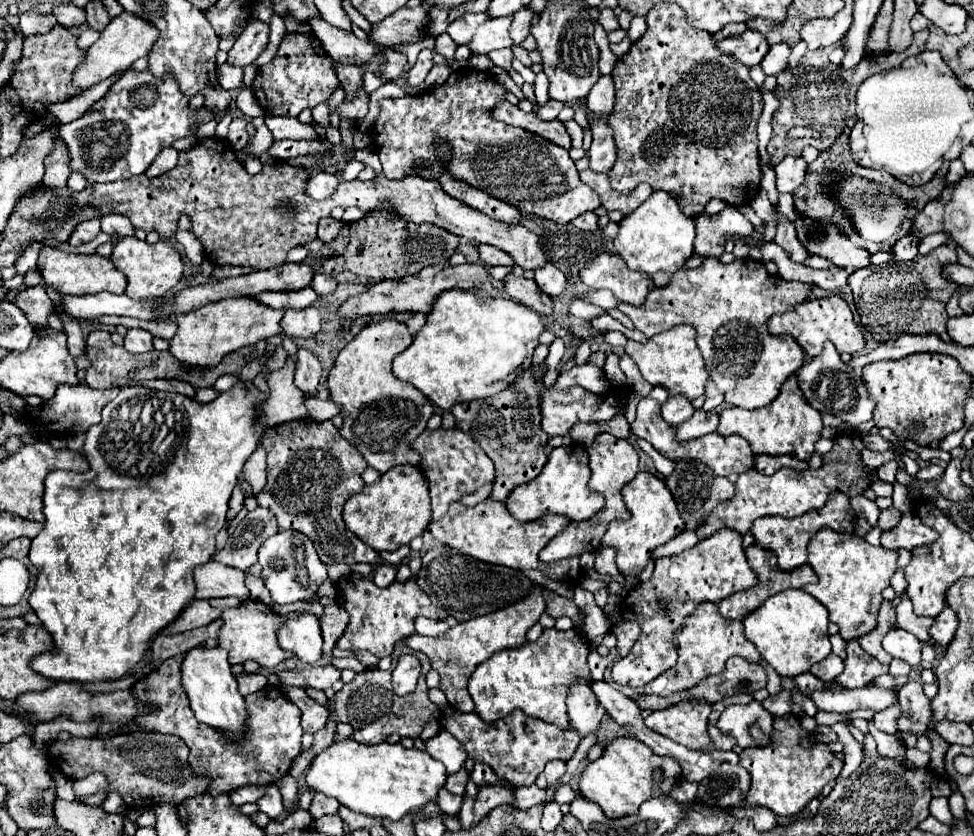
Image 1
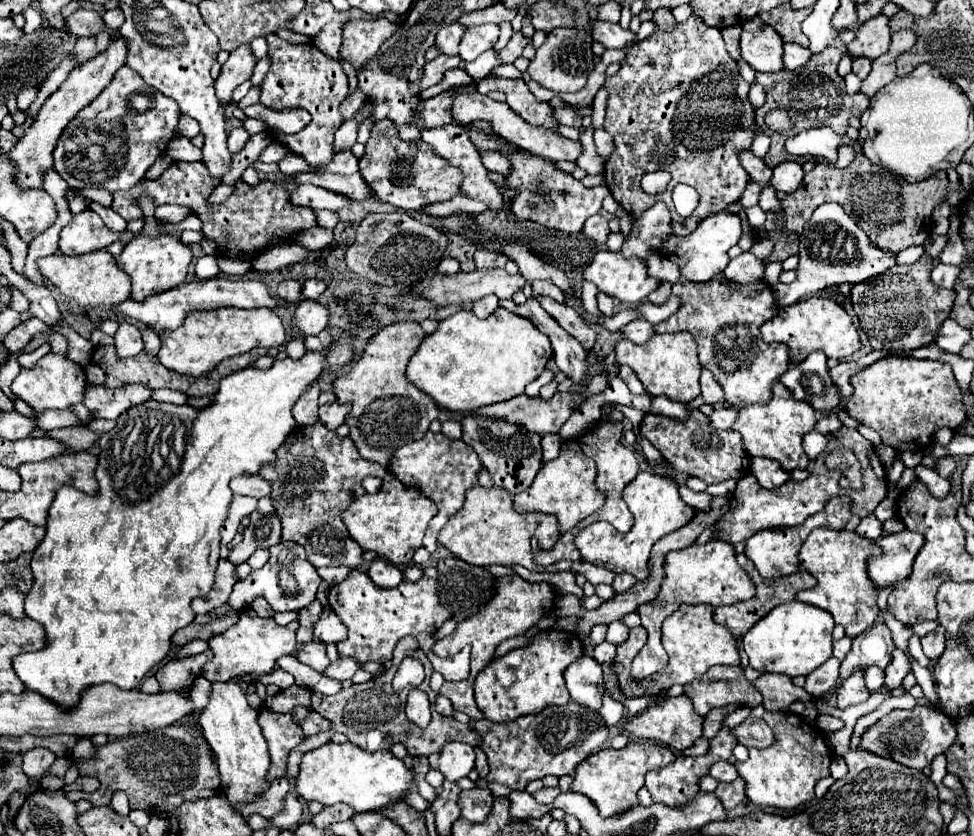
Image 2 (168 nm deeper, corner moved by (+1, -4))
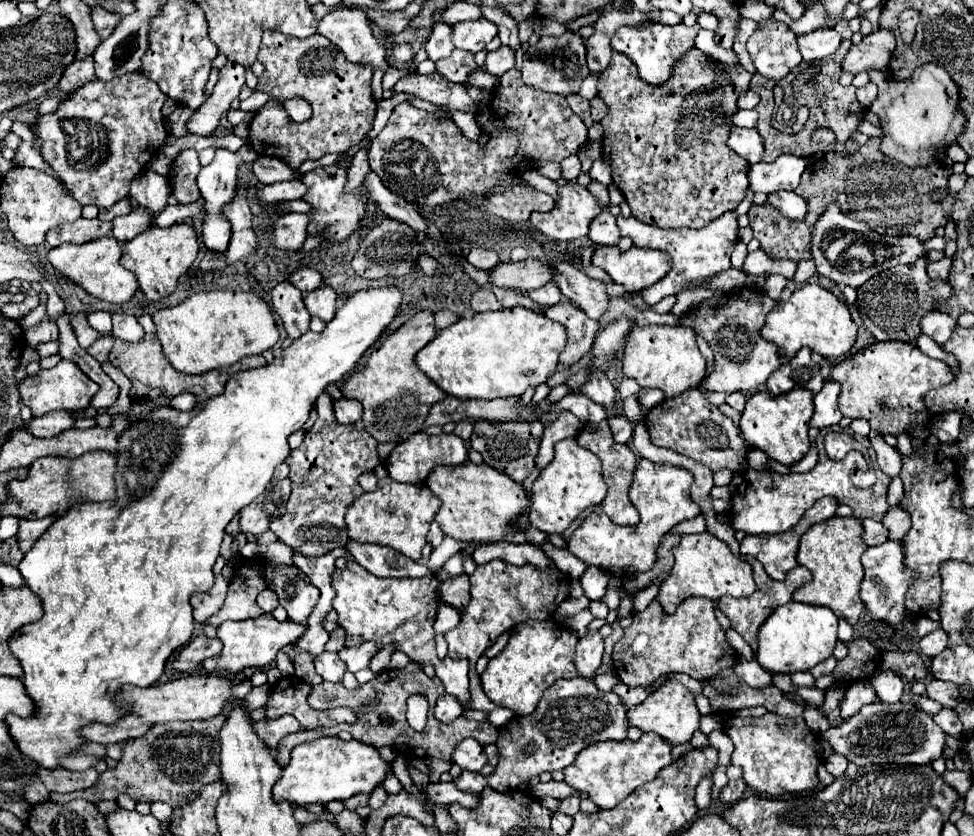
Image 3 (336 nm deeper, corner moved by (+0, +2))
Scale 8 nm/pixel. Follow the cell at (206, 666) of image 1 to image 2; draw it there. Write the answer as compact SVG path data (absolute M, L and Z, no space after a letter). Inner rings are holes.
M211 682L209 704L199 716L203 736L219 758L219 776L221 784L227 788L227 798L231 804L251 802L261 794L269 782L265 774L269 770L269 752L267 742L257 724L257 710L247 704L245 692L235 682Z

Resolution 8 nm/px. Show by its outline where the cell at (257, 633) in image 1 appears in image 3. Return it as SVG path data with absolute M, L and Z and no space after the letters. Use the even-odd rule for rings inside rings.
M262 614L254 620L242 620L242 622L222 622L218 626L218 638L222 640L224 648L220 656L204 660L204 670L208 672L226 672L226 674L238 674L244 668L266 668L272 660L276 660L276 654L286 646L292 644L296 638L304 634L304 628L300 624L294 624L290 620L278 622L272 614Z

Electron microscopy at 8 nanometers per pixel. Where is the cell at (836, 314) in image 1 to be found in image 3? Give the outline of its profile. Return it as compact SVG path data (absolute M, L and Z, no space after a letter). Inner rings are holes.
M806 284L798 290L794 290L794 294L786 300L786 302L778 302L770 314L766 316L766 324L764 328L760 330L762 338L776 344L778 346L778 356L782 362L788 362L790 358L794 358L794 354L802 348L802 346L808 346L812 352L820 354L820 356L826 356L826 358L838 358L838 356L844 356L850 352L850 348L854 346L856 342L856 324L850 316L850 310L844 302L840 302L830 290L818 286L818 284Z

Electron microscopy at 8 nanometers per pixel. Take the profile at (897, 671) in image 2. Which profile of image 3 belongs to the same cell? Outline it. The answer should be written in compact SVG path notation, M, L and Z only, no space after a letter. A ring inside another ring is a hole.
M894 672L878 674L874 680L870 680L870 686L876 690L880 702L884 704L896 704L904 694L904 684L898 676L894 676Z

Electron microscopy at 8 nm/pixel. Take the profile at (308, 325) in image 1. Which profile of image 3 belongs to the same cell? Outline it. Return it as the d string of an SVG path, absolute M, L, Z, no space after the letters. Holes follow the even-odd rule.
M322 284L320 288L312 292L304 292L304 304L312 316L320 316L324 322L330 322L336 312L336 292L328 284Z

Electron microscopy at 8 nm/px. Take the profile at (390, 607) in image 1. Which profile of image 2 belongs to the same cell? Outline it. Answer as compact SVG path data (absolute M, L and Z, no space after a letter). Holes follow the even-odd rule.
M353 570L343 582L329 588L329 606L331 610L341 616L345 622L349 636L345 642L337 644L339 656L355 658L357 662L379 662L385 664L393 656L393 648L399 638L415 636L419 647L429 658L433 669L443 674L445 680L465 680L470 673L471 647L466 646L459 653L450 658L440 658L433 654L432 646L436 639L433 634L441 624L451 618L449 610L439 604L437 586L433 578L421 576L417 582L403 580L395 588L377 588L371 578L361 572Z

